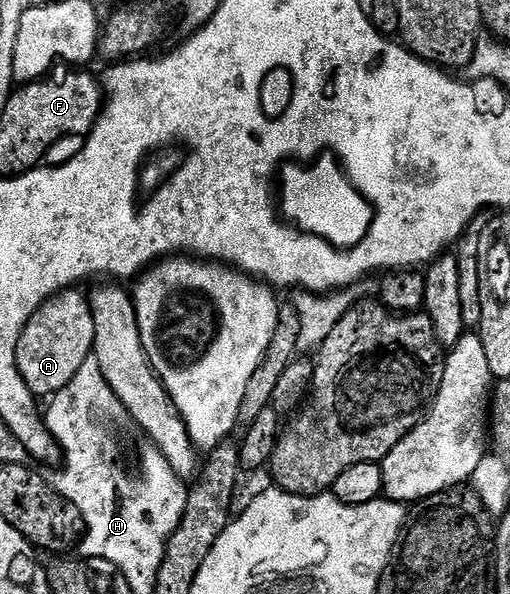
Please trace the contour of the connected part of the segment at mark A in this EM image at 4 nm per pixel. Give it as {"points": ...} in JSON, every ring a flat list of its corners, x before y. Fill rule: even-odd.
{"points":[[82,290,60,291,58,295,41,304,17,341,17,369,25,385,29,385,29,389,37,397,53,397,58,391,65,389,65,385,69,385,69,381,77,377,81,365,92,358,95,334,91,300,79,291]]}

